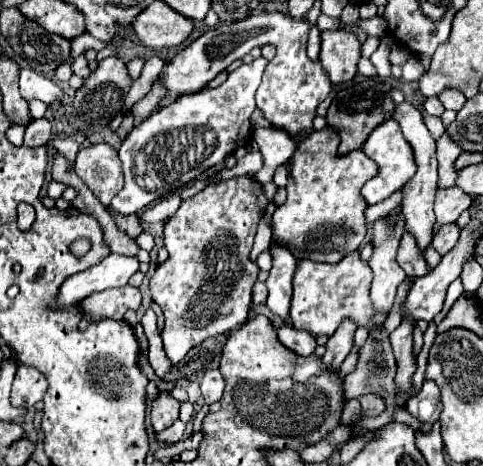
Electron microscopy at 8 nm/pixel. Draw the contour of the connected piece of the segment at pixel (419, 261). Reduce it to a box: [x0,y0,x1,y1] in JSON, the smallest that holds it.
[397,233,429,277]

